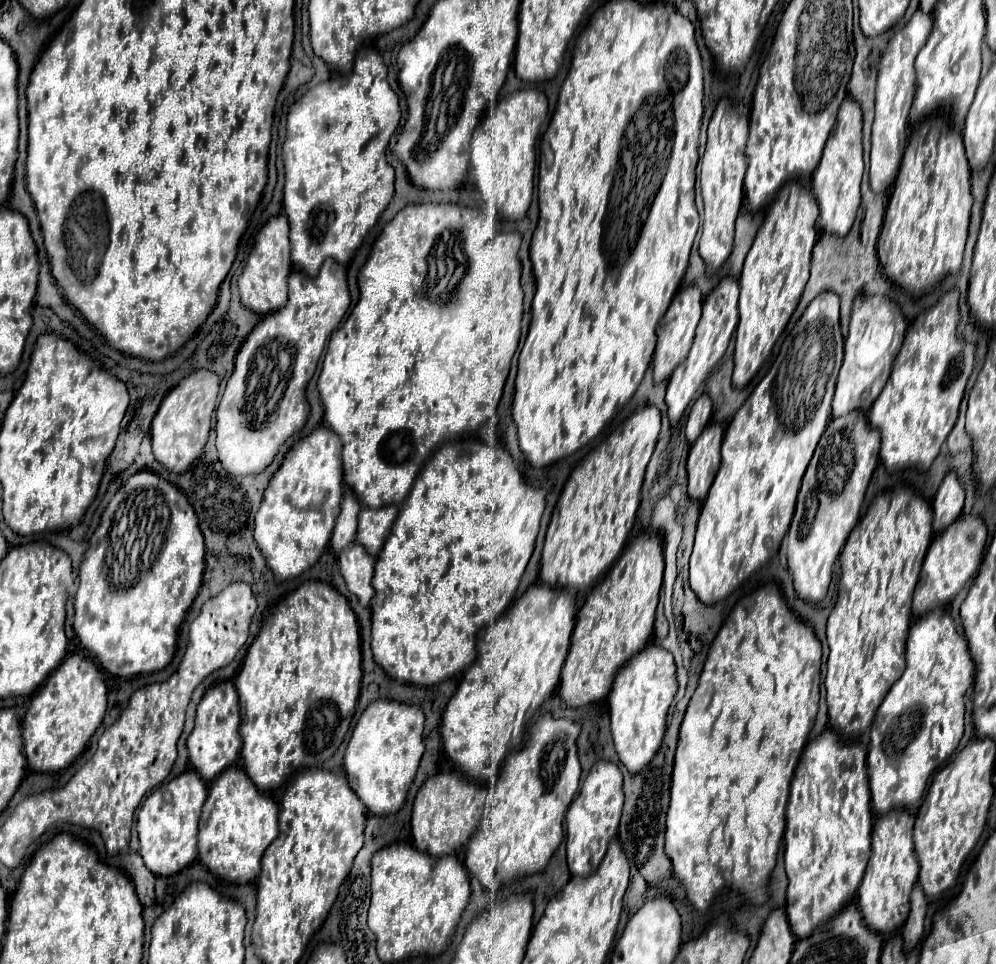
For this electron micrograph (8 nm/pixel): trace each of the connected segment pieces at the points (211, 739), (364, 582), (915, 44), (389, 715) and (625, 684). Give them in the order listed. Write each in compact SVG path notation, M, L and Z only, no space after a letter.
M227 680L227 682L219 682L215 686L211 686L205 692L201 704L197 706L195 728L193 728L191 736L187 738L189 762L205 782L211 782L213 778L217 778L221 770L233 766L239 758L239 750L241 750L239 698L237 698L237 690L233 690L233 688L235 688L235 684L231 680Z
M351 544L345 552L339 554L339 570L345 578L345 584L351 594L355 594L361 602L361 606L369 606L373 598L373 566L375 558L371 558L363 546Z
M917 10L913 18L907 22L903 30L899 30L887 44L881 64L879 64L879 76L877 76L877 102L875 102L875 122L873 122L873 134L871 134L871 168L869 168L869 180L873 192L887 192L891 184L897 178L901 158L907 146L907 116L915 94L915 68L913 62L921 50L921 46L927 42L933 28L933 16L923 14Z
M375 700L359 718L345 750L345 772L349 786L365 804L369 814L387 816L401 810L417 774L423 746L425 714L419 706L393 700Z
M653 642L647 644L619 670L609 694L611 734L619 760L631 774L641 772L641 768L645 768L645 764L649 764L649 760L653 760L657 754L667 728L667 710L675 698L675 692L677 678L673 656Z

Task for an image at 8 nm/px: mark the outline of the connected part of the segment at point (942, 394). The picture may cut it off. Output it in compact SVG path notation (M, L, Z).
M957 290L947 292L909 326L891 378L869 410L871 428L881 432L881 462L891 472L913 466L929 470L957 422L959 404L975 360L975 346L957 338L957 298Z

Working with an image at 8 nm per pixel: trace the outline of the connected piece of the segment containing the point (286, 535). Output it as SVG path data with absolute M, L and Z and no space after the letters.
M317 426L311 436L303 438L297 442L289 454L285 456L281 468L275 472L271 478L265 498L261 502L259 512L255 514L255 542L259 550L265 556L267 566L273 570L275 578L289 580L311 568L319 556L323 554L325 546L329 544L335 518L339 516L339 506L341 506L341 496L343 496L343 468L341 468L341 438L333 434L327 426Z

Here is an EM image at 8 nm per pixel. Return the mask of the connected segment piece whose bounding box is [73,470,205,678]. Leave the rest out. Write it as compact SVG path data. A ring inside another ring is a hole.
M149 470L133 474L105 508L101 524L91 536L89 550L81 562L73 620L81 646L89 650L107 672L121 678L163 670L175 656L177 630L199 592L203 570L203 532L185 494ZM133 488L161 488L161 492L165 492L165 500L169 500L169 512L173 512L173 516L169 516L169 536L165 536L165 548L161 548L161 560L153 564L153 572L149 572L145 580L137 580L133 588L117 592L117 588L109 588L109 576L105 576L105 544L109 544L109 520L113 520L117 504L121 504L121 500L125 500Z

